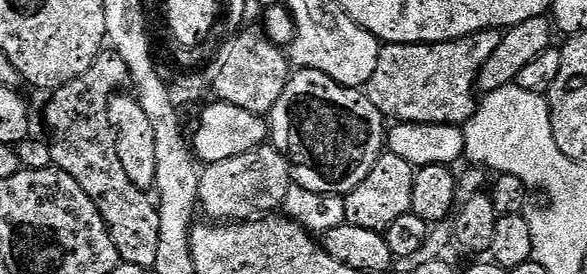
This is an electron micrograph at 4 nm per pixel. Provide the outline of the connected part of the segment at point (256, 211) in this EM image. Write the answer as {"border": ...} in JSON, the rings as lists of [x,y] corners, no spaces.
{"border":[[[271,145],[255,147],[246,153],[238,153],[238,157],[226,157],[226,161],[207,164],[199,174],[200,184],[197,193],[199,206],[209,215],[205,216],[212,221],[247,221],[279,212],[284,206],[284,198],[288,195],[289,187],[294,183],[287,157]]]}

